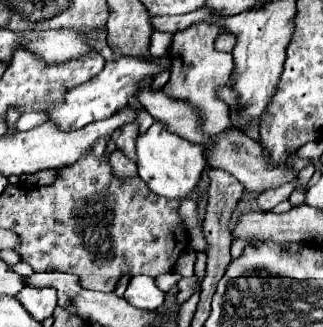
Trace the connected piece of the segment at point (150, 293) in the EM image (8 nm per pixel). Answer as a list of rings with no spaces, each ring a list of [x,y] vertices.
[[[134,276],[128,282],[124,300],[140,310],[156,310],[164,302],[164,292],[156,286],[152,276]]]

